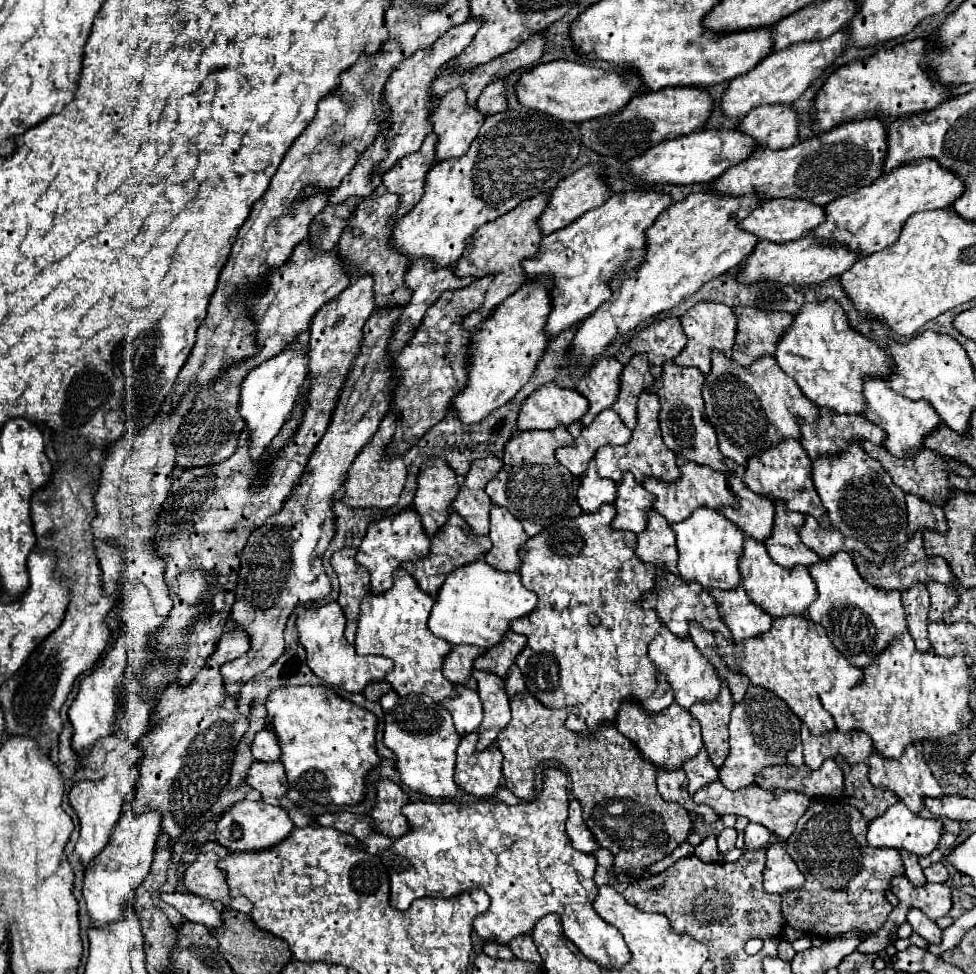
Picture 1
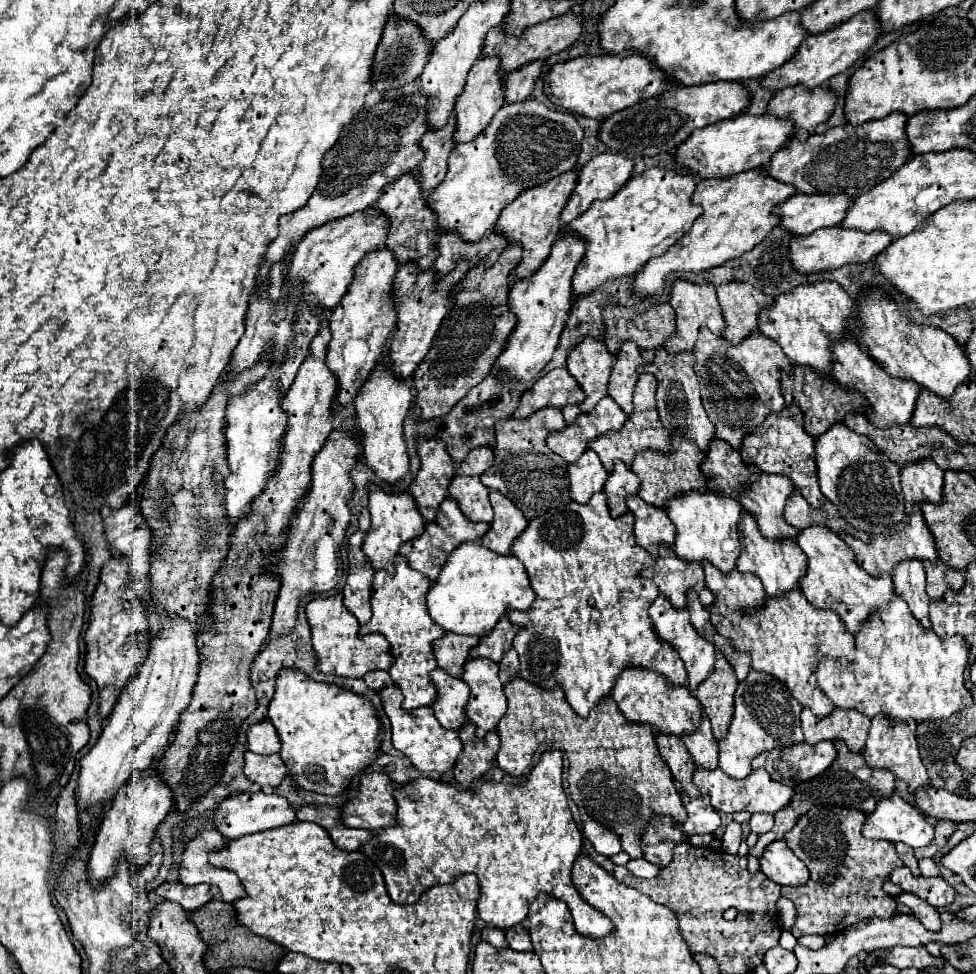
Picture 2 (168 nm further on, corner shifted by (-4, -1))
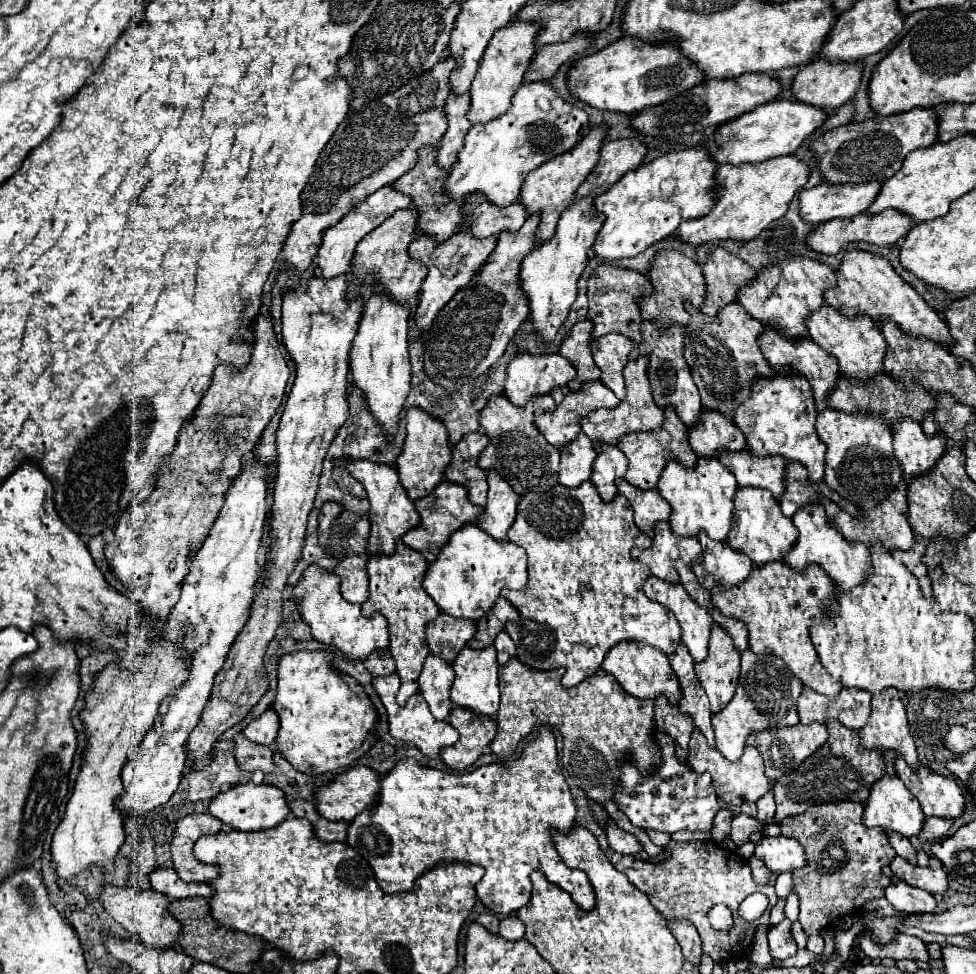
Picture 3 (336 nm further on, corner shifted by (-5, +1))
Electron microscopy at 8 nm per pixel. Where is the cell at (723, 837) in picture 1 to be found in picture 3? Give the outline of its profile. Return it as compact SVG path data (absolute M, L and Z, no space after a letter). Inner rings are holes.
M739 813L739 815L733 817L733 823L731 823L731 839L739 847L739 845L743 845L743 843L749 841L751 833L755 833L755 831L763 833L763 829L765 829L763 823L759 823L757 819L753 819L749 815Z

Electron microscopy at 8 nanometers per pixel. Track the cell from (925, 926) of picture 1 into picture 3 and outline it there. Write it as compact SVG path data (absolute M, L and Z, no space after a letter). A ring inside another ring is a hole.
M895 881L885 889L887 901L905 913L933 913L935 897L923 889L911 887L905 881Z

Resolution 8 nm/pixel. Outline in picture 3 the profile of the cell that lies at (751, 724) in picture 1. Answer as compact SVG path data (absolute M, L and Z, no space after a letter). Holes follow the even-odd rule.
M741 651L741 675L733 699L719 711L711 715L715 729L715 747L729 759L735 761L743 753L745 739L751 731L763 731L771 727L791 727L799 721L797 717L797 697L803 683L795 677L789 667L773 653L755 655L753 651Z

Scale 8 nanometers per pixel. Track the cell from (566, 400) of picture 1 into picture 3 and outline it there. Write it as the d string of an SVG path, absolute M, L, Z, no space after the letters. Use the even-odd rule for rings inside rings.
M521 351L507 365L505 395L515 405L521 405L533 395L547 395L551 389L567 385L573 377L575 367L563 355L531 355Z

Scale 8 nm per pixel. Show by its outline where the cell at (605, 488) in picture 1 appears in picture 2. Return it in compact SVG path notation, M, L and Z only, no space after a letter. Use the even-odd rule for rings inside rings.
M590 449L574 465L568 465L568 469L572 499L582 505L586 505L594 493L600 493L604 489L604 483L608 481L606 469L602 469L598 455Z

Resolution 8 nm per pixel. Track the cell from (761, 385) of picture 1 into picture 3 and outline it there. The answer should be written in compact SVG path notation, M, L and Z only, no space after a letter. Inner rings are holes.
M733 301L733 303L727 303L727 305L719 307L719 311L717 311L717 315L715 315L715 317L707 317L707 315L703 315L699 309L691 307L689 303L687 303L687 307L689 307L689 313L691 313L691 321L687 323L685 333L683 333L683 337L685 337L685 339L683 339L683 341L685 341L683 351L685 351L685 361L687 361L689 369L691 369L693 381L695 381L695 385L697 385L699 393L701 393L703 407L705 407L705 409L715 409L715 411L721 411L721 413L725 413L725 415L733 415L733 413L735 413L735 407L737 407L743 399L747 399L747 395L749 395L749 385L753 383L753 379L757 379L757 377L753 377L753 375L755 375L755 373L759 373L761 377L767 377L767 375L771 375L771 373L773 373L773 371L771 371L771 367L769 367L769 363L767 363L767 359L763 357L763 353L761 353L761 349L759 349L759 343L757 343L757 335L763 331L763 323L759 323L755 317L747 315L747 311L741 307L741 303L739 303L739 301Z

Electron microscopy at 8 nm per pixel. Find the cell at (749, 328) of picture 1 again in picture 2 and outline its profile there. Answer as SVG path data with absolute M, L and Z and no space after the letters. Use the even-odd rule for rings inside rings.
M746 283L722 285L716 289L716 293L722 307L722 315L728 323L724 337L732 345L738 345L752 333L758 333L760 313L774 305L772 297L758 293L758 289Z

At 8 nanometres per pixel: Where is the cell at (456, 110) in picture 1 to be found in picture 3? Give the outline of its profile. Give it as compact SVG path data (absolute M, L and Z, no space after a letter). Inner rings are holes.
M515 19L515 21L507 23L505 27L501 27L499 31L495 31L495 35L483 55L479 75L473 79L471 89L469 89L471 111L467 117L471 117L473 123L487 123L487 121L503 115L509 109L517 87L523 83L523 75L529 69L531 59L535 57L535 51L537 51L535 41L537 41L539 29L541 27L533 21Z

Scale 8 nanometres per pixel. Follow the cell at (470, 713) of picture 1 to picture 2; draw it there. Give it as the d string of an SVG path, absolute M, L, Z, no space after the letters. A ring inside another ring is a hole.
M444 669L432 671L432 681L438 689L438 701L432 705L436 719L444 729L458 731L468 723L466 705L470 699L470 687L456 677L450 677Z

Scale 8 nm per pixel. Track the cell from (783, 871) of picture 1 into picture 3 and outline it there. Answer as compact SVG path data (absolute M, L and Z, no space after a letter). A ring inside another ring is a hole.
M761 837L761 841L755 845L755 855L773 871L795 871L803 867L805 853L797 839L789 837Z

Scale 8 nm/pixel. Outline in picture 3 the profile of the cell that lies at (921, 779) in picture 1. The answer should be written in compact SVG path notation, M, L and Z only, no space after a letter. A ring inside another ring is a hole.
M895 687L883 689L881 693L875 693L871 699L871 715L867 719L867 725L859 729L859 737L863 747L867 749L891 749L899 755L903 755L903 759L911 765L917 767L917 749L913 743L913 737L909 733L909 725L907 725L907 715L905 715L905 707L903 701L899 697L899 691Z

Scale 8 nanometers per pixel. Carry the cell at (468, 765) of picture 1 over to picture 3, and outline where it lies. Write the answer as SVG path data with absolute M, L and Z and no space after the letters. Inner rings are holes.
M453 707L449 723L459 731L459 741L451 747L443 747L441 759L447 767L463 771L483 755L483 749L497 733L497 723L493 717L479 715L463 707Z

